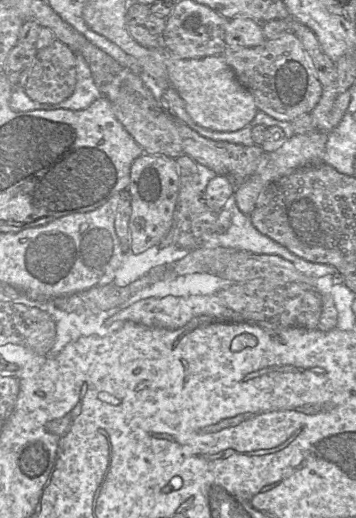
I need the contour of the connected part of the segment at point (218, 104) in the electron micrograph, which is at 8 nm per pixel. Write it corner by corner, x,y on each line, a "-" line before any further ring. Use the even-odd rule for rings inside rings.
161,46
155,48
164,56
170,87
173,87
185,104
191,119
199,126
218,132
232,132
248,126
258,109
252,93
237,79
222,55
198,59
180,59

